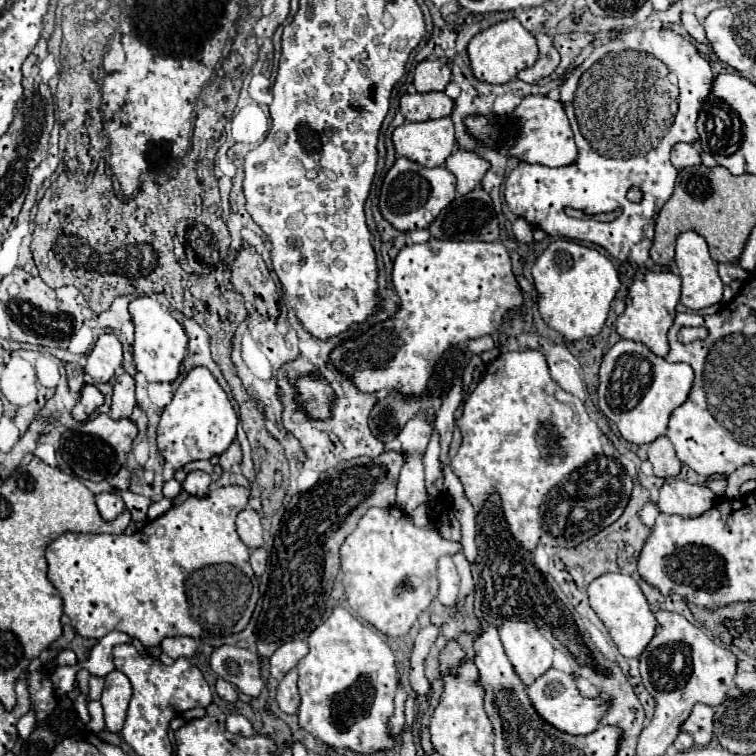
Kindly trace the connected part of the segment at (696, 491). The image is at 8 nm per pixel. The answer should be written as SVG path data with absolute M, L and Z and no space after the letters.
M674 480L660 488L660 498L656 502L658 510L664 514L676 514L682 518L696 518L708 512L716 504L716 496L706 486L694 486L686 480Z

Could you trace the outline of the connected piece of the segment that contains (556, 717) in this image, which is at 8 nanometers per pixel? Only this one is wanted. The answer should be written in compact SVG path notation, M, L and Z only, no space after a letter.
M550 668L532 686L528 686L528 696L532 700L534 710L544 722L572 736L584 736L584 734L594 732L600 726L600 718L606 712L606 702L602 698L594 698L594 700L582 698L576 688L576 678L572 674L564 674L554 668Z

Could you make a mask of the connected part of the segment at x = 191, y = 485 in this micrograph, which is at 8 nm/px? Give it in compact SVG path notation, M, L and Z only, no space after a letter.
M200 470L190 472L190 474L188 474L188 478L182 482L184 490L188 490L188 494L198 496L198 498L208 496L208 488L210 488L210 484L212 484L212 478L210 478L208 474L200 472Z

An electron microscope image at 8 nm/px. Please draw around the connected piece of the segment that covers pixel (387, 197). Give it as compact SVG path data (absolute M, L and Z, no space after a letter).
M398 158L388 170L382 192L380 192L380 212L396 230L418 230L428 228L436 216L454 200L456 180L446 166L426 168L408 158Z

